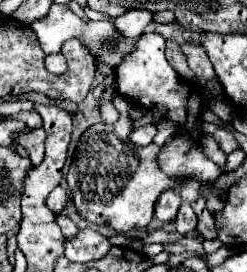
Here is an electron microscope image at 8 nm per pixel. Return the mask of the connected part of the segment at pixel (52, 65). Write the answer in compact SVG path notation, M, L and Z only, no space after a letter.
M51 54L45 58L45 68L49 72L57 72L57 74L63 74L67 70L67 62L65 62L65 56L63 54Z

